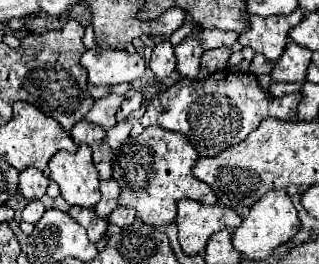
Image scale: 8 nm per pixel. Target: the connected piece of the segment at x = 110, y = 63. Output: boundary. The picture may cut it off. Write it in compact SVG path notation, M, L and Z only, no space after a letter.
M88 49L80 59L82 67L88 71L88 81L92 85L116 85L132 83L144 77L144 59L138 53L114 51L114 49Z

